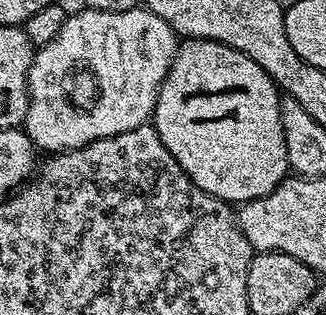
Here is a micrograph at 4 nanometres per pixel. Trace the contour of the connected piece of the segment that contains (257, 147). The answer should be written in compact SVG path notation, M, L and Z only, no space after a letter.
M186 40L179 43L178 55L175 56L172 66L162 83L162 89L158 92L158 101L154 107L152 117L152 127L156 130L156 134L160 134L160 142L164 142L164 146L168 146L172 158L176 158L176 162L180 162L180 166L186 171L188 178L192 178L192 182L196 182L196 186L200 186L200 190L204 190L209 196L215 196L227 202L255 200L272 190L276 190L276 186L281 180L285 180L290 172L288 150L286 149L284 130L280 122L279 99L280 89L274 83L272 77L256 62L252 62L252 58L248 58L240 50L236 50L232 46L224 46L215 40Z

